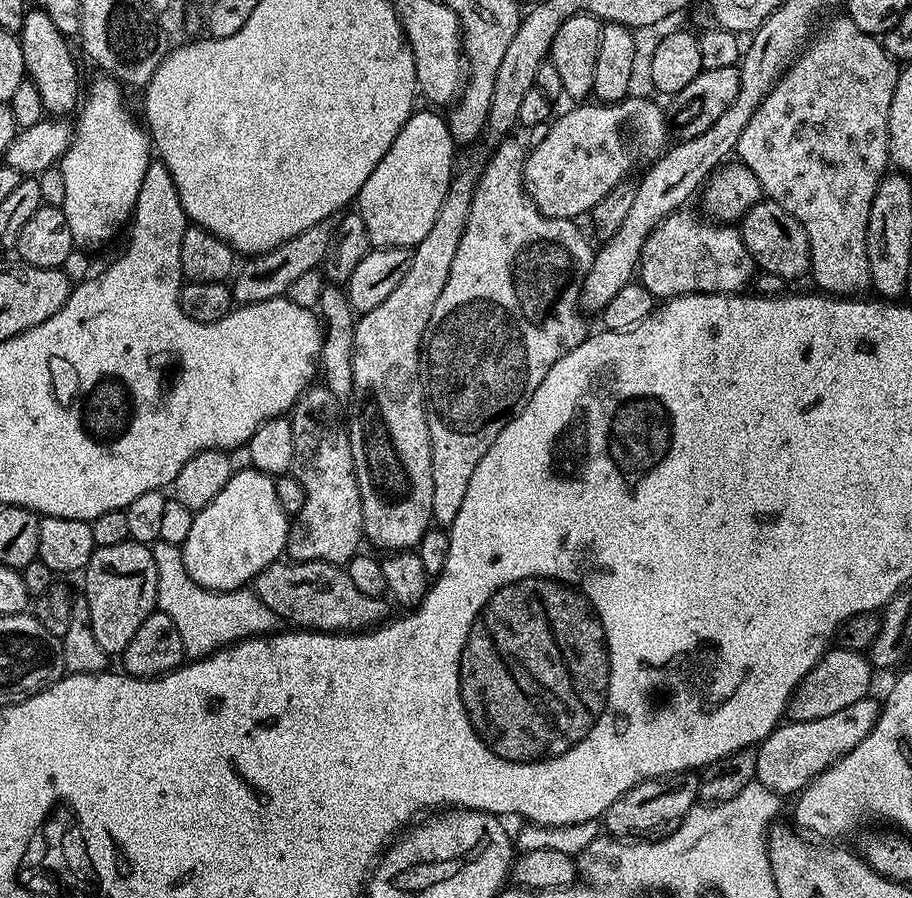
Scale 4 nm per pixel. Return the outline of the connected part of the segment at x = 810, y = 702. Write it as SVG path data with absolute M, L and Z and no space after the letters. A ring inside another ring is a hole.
M843 646L829 647L793 692L792 699L788 701L787 719L810 722L814 718L826 718L837 710L843 710L845 706L851 706L873 691L872 675L873 666L864 652L855 652L854 649Z

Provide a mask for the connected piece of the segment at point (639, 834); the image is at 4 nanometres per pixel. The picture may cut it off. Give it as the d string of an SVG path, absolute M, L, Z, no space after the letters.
M676 772L655 780L643 780L622 794L607 808L602 824L617 838L659 838L673 832L684 815L697 803L700 776L696 772Z

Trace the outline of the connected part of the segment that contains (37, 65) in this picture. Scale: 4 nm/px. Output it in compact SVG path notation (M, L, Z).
M36 6L34 10L25 11L23 28L18 34L22 46L22 62L27 79L38 86L38 94L42 97L45 113L52 118L68 118L77 111L82 100L82 84L80 88L80 72L76 69L76 60L72 57L69 37L63 36L50 22L50 14Z

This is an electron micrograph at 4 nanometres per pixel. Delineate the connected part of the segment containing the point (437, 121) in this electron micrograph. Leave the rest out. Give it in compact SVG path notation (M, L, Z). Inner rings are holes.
M413 111L410 119L402 126L402 130L398 130L398 138L390 142L390 150L386 150L382 162L374 166L374 174L370 174L370 178L366 178L362 186L358 197L358 211L362 222L366 222L368 243L372 248L413 249L418 242L422 242L422 238L426 238L430 226L434 226L434 218L438 218L442 198L446 198L446 190L454 175L452 159L456 156L458 145L452 139L447 119L436 113L439 111L428 111L432 112Z

